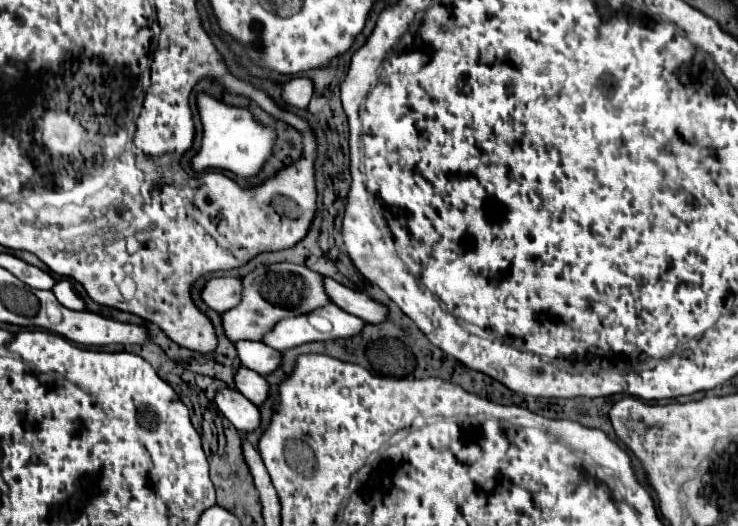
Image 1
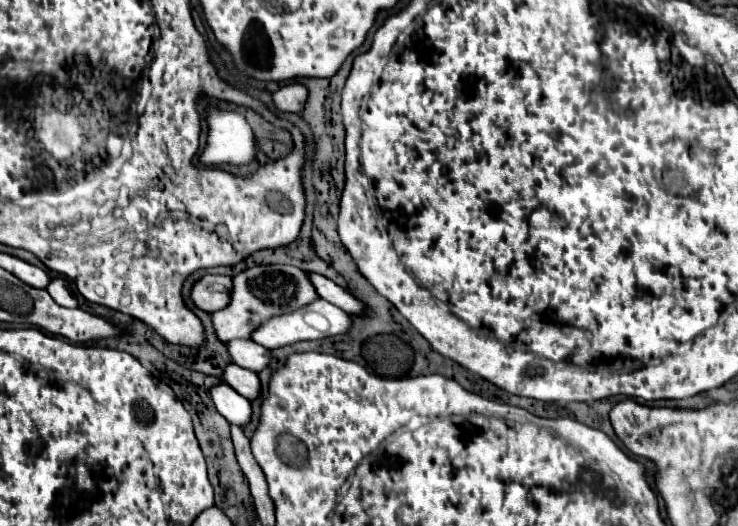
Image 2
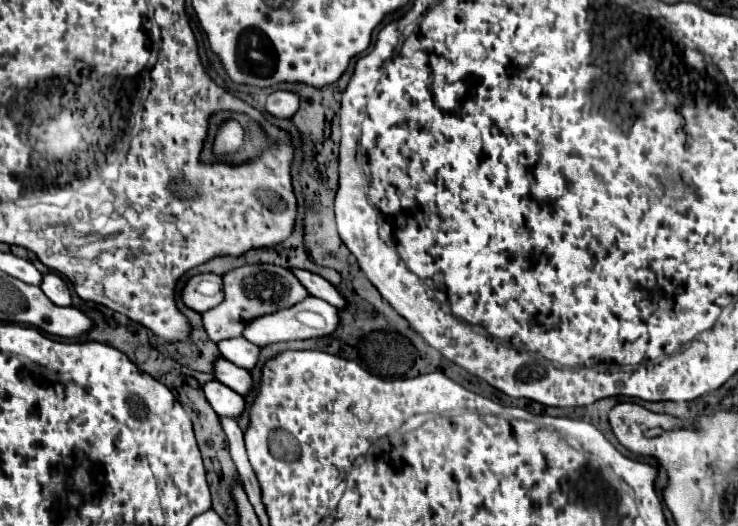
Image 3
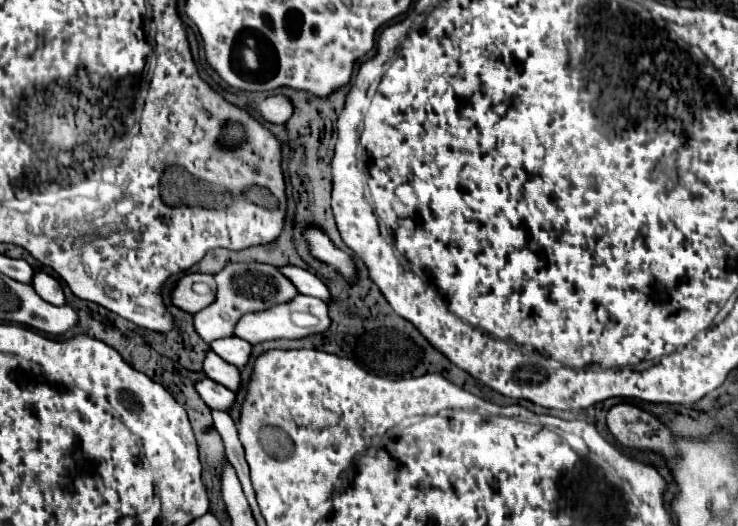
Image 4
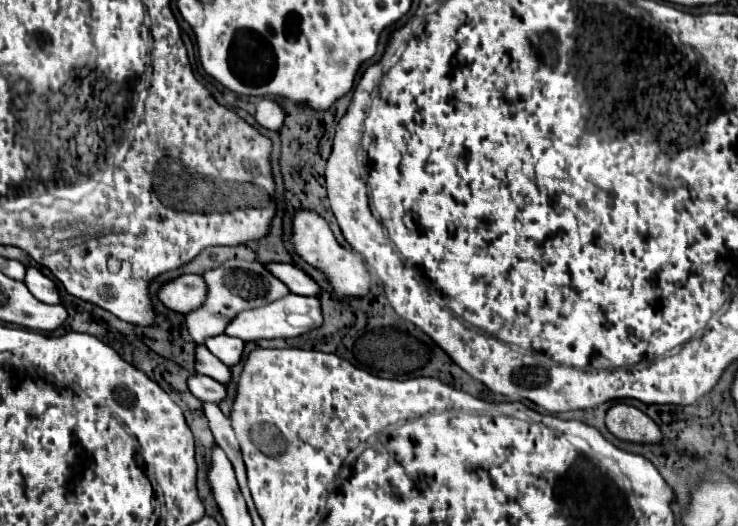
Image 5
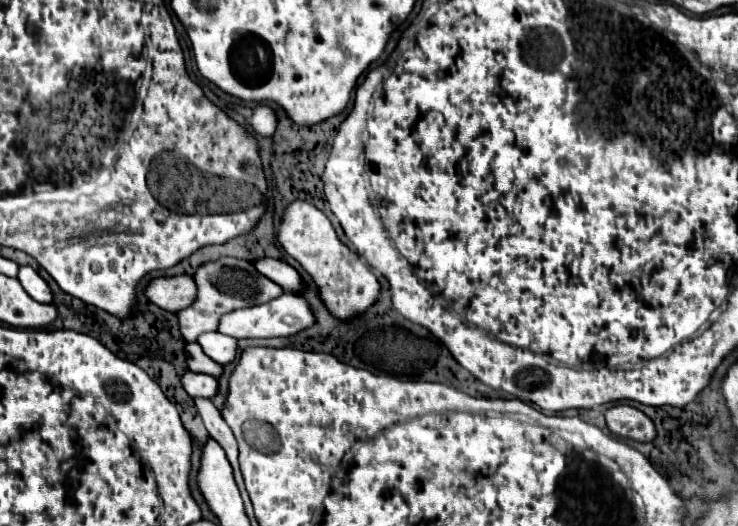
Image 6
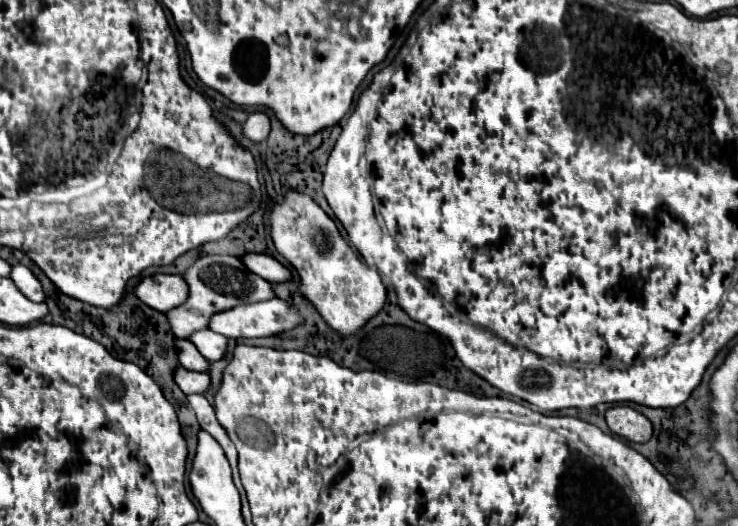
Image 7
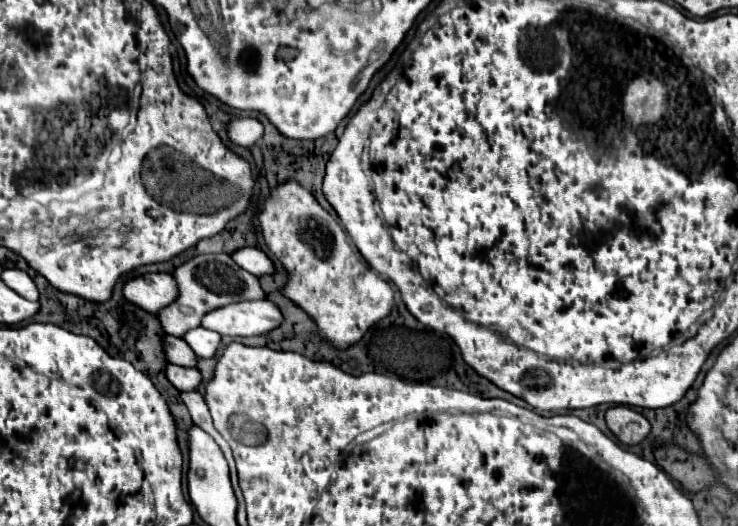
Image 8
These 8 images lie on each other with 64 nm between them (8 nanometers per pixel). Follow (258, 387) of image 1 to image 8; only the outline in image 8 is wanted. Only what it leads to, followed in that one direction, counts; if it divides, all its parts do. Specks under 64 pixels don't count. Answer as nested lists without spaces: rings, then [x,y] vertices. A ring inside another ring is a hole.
[[[164,334],[162,348],[164,348],[164,356],[168,362],[178,364],[178,366],[190,366],[190,368],[196,366],[196,354],[192,352],[192,348],[182,338]]]

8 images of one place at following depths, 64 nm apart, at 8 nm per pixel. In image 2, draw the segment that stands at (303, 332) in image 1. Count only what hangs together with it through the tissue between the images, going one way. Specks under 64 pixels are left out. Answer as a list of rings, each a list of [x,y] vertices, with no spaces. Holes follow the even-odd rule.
[[[316,300],[304,308],[298,308],[296,312],[290,312],[286,316],[274,316],[272,320],[266,320],[264,324],[260,324],[260,328],[256,328],[256,332],[252,332],[250,340],[254,340],[256,344],[264,346],[264,348],[280,348],[286,344],[294,344],[294,342],[302,342],[302,340],[320,340],[326,336],[336,336],[336,334],[344,334],[348,332],[352,320],[346,312],[342,312],[340,308],[336,308],[334,304],[328,304],[326,300]]]

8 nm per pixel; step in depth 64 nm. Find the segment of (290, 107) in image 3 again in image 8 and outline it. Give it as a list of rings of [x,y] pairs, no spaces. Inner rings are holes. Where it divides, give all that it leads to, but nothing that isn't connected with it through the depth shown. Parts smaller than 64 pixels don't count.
[[[234,118],[228,124],[228,138],[236,146],[252,146],[256,144],[264,134],[262,124],[256,118]]]

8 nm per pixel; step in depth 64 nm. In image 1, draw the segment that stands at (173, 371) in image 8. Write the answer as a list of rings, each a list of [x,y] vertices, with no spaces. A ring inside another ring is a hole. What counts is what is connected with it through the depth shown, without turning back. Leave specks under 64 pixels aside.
[[[234,388],[218,390],[216,392],[216,406],[236,426],[238,432],[244,432],[244,434],[252,432],[260,424],[258,408]]]

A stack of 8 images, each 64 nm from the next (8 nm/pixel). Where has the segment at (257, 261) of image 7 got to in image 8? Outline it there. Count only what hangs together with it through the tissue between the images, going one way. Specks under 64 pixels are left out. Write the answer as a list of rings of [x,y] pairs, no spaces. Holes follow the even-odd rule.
[[[240,248],[236,252],[232,252],[232,260],[236,260],[236,264],[240,264],[240,268],[252,272],[254,276],[264,276],[264,274],[274,274],[274,264],[270,262],[270,258],[258,250],[258,248]]]

